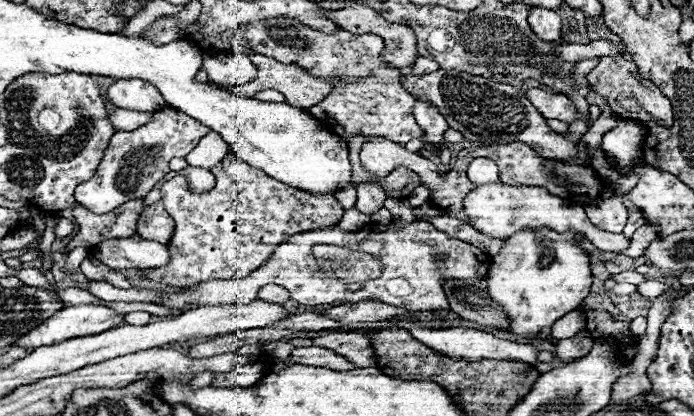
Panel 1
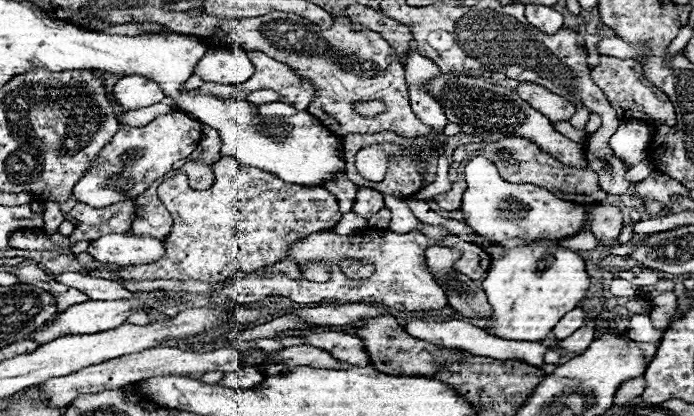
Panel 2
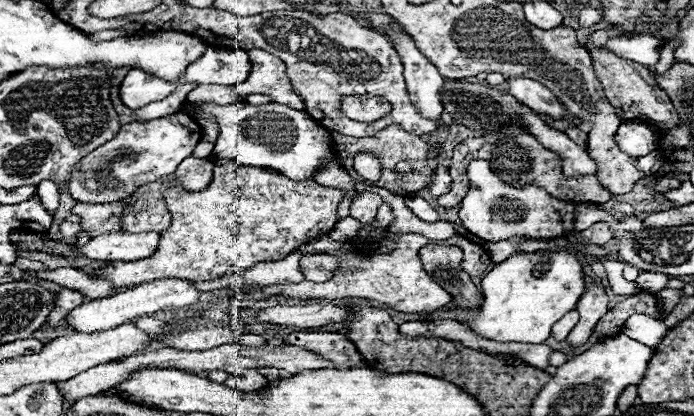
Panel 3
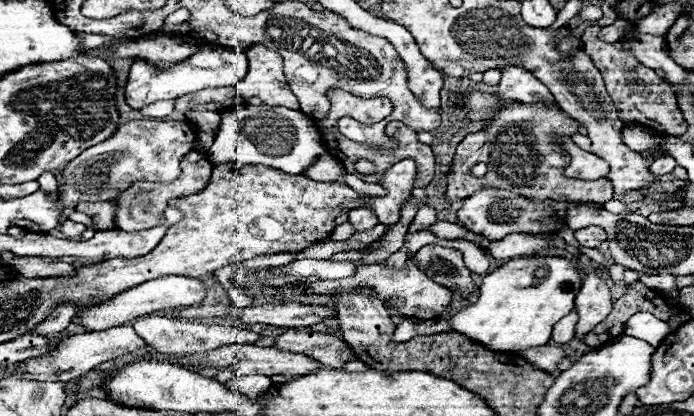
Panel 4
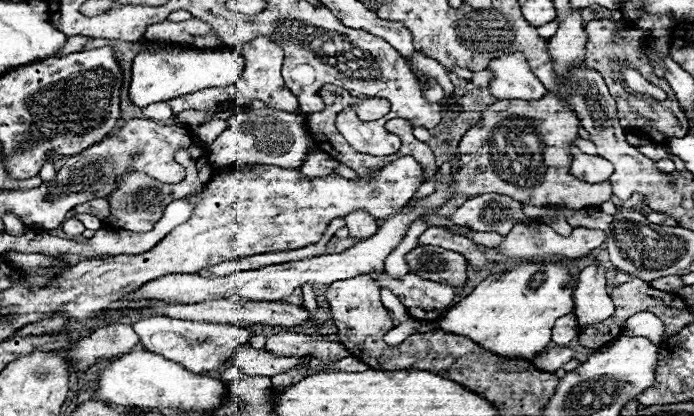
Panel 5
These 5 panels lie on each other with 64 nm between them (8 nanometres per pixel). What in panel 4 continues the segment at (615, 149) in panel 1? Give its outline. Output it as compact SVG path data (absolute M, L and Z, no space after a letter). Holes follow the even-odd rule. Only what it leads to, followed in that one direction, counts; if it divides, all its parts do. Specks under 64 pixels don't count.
M626 126L622 130L622 142L634 150L634 152L644 152L648 148L654 148L660 144L660 136L650 132L644 126Z

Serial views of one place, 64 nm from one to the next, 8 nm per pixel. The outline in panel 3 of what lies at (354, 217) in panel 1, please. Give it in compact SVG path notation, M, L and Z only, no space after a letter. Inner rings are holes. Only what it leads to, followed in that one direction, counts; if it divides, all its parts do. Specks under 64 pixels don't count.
M348 216L348 218L340 220L340 222L332 228L330 236L332 236L334 240L350 240L350 238L356 236L356 232L358 232L360 228L362 228L362 224L360 224L360 222L352 222L352 218Z

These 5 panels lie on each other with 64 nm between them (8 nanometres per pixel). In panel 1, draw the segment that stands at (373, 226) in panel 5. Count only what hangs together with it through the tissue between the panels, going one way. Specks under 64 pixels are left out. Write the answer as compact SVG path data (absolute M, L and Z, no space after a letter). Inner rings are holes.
M366 182L366 184L358 184L356 190L358 190L358 200L356 200L356 210L358 212L370 216L384 206L386 194L384 194L382 186Z

